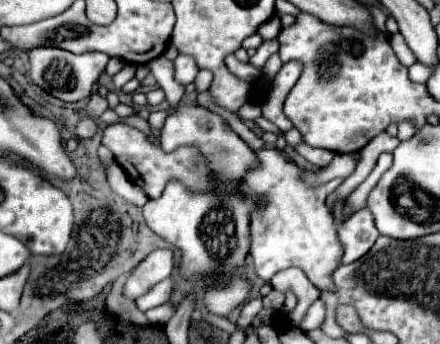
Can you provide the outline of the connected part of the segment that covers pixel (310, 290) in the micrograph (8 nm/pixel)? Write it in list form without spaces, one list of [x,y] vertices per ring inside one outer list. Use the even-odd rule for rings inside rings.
[[[290,267],[290,269],[284,269],[280,273],[276,273],[272,279],[272,287],[278,289],[278,291],[292,291],[296,297],[298,297],[298,305],[292,313],[288,313],[288,323],[290,325],[300,325],[304,315],[308,313],[310,309],[310,303],[314,303],[314,299],[318,299],[318,293],[316,293],[316,287],[310,283],[310,279],[306,277],[306,273],[298,267]]]

